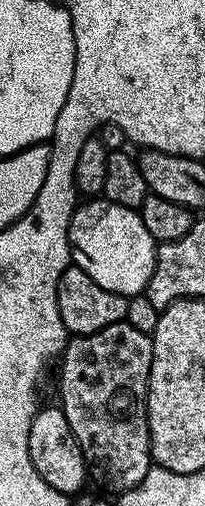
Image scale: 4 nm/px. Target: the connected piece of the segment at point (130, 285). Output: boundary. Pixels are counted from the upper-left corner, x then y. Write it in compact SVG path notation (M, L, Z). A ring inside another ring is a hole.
M97 196L85 200L74 209L69 221L69 256L72 265L79 267L99 288L107 288L107 292L115 292L126 296L144 295L145 286L151 280L151 272L155 268L158 243L153 241L151 232L147 232L147 224L143 224L140 213L131 208L123 208L123 204L105 201Z

